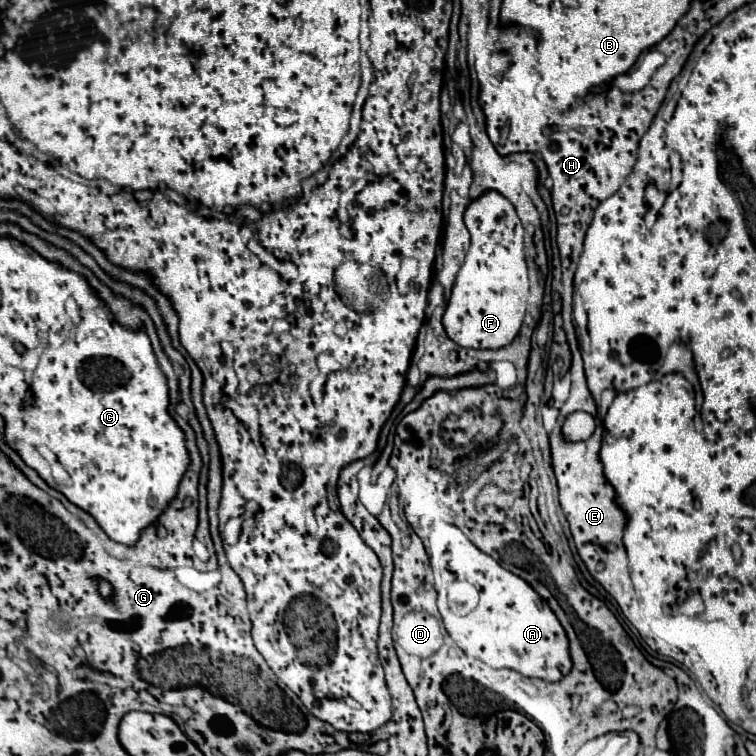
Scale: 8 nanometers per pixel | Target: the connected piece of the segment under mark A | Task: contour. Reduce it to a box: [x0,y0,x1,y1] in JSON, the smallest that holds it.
[426,524,572,682]

